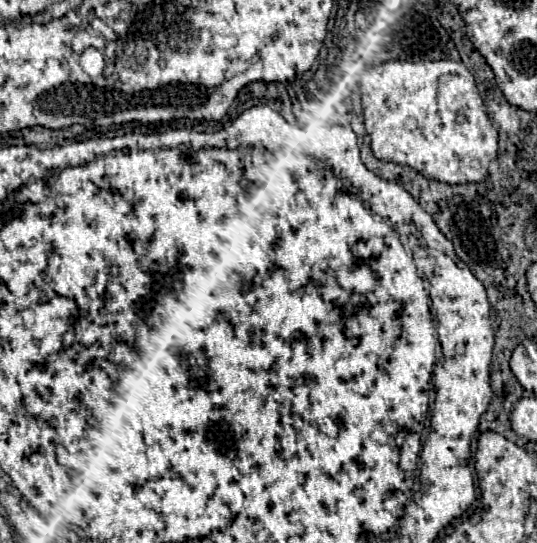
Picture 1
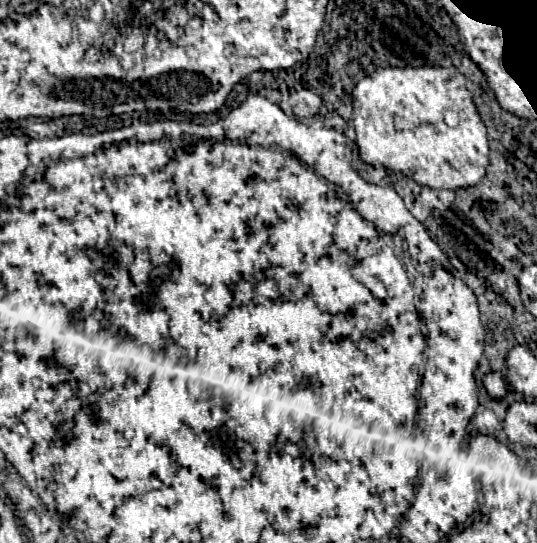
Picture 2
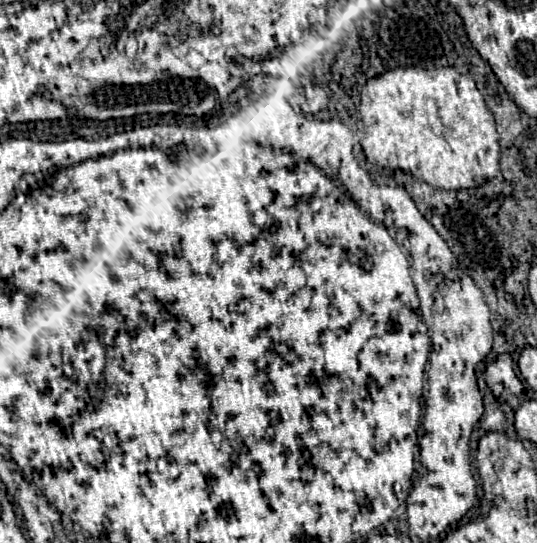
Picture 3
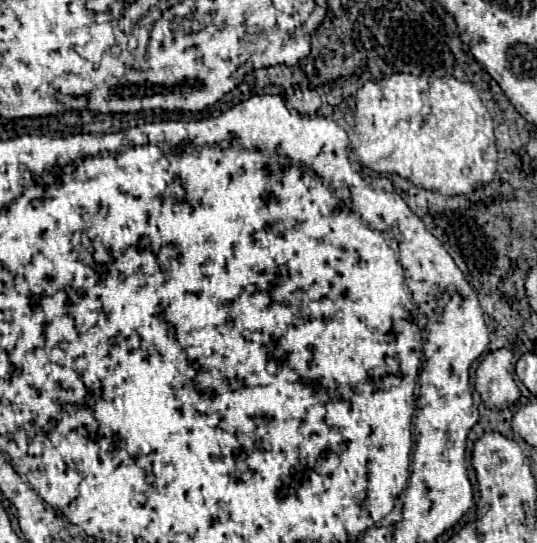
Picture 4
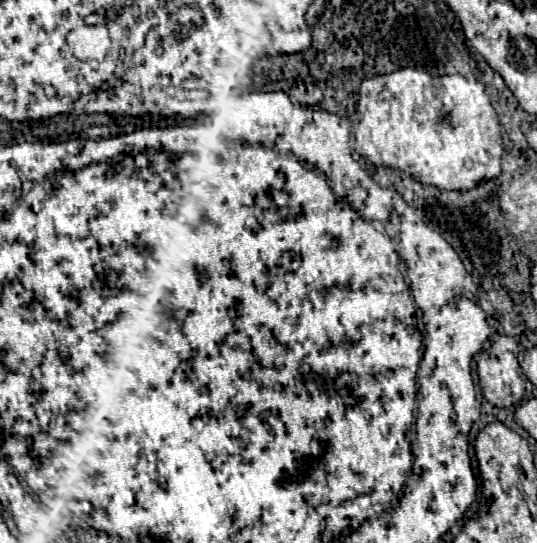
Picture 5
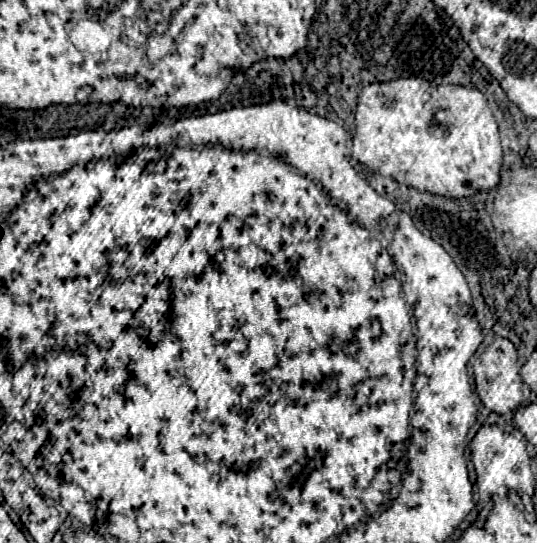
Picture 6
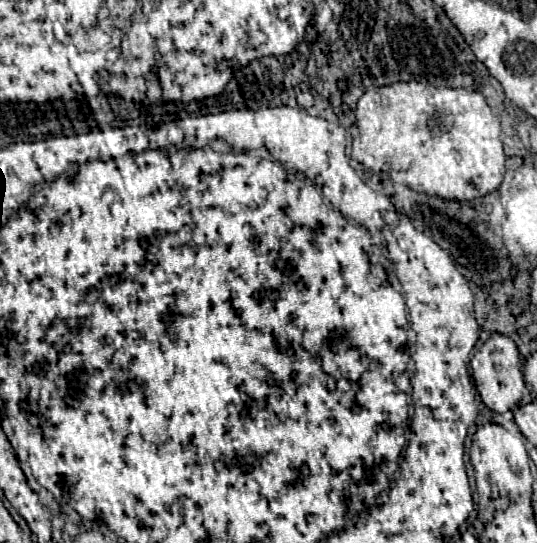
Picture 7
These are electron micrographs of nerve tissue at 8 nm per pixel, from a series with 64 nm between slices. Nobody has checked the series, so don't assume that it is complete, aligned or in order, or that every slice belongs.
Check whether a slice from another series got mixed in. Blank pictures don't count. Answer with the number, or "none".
none

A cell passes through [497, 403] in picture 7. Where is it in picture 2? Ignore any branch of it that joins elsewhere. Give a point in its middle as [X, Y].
[494, 383]

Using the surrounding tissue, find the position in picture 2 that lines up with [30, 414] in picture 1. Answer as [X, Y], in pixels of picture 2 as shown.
[39, 410]

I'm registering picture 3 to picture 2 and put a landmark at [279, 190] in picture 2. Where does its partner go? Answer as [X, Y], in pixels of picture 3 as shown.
[288, 188]

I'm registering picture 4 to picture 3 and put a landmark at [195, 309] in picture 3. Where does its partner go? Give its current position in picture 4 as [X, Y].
[191, 313]

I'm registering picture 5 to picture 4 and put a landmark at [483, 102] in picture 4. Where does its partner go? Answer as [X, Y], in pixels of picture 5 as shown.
[486, 96]

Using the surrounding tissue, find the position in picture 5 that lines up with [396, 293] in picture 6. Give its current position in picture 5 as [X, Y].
[399, 287]

